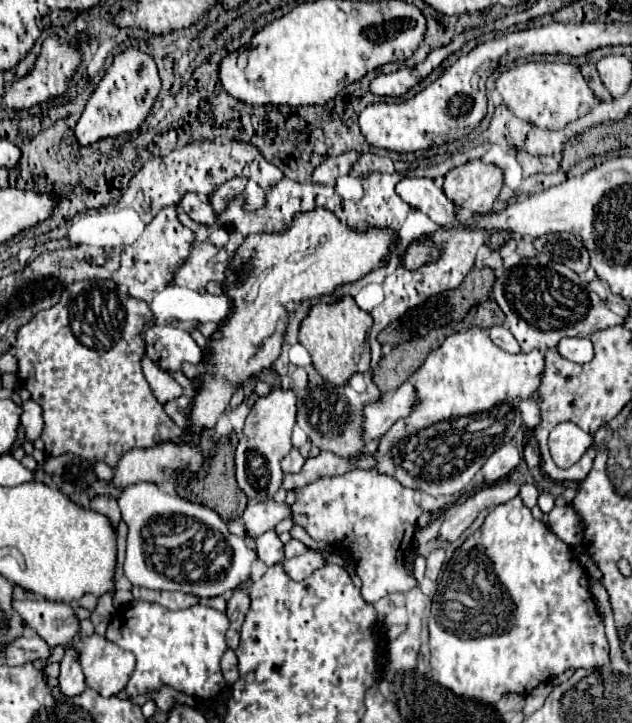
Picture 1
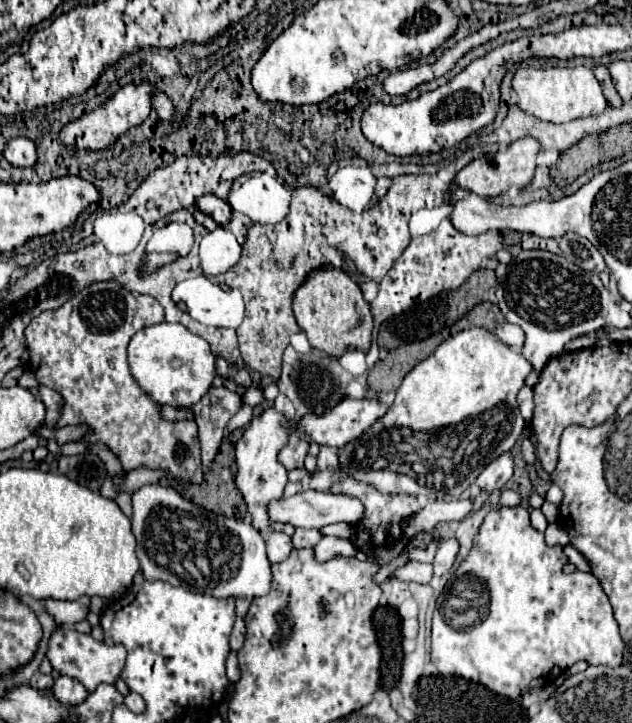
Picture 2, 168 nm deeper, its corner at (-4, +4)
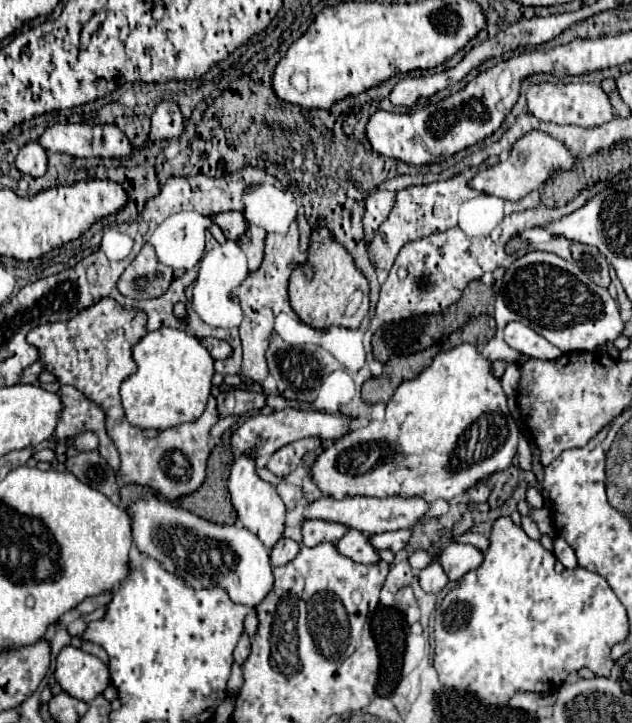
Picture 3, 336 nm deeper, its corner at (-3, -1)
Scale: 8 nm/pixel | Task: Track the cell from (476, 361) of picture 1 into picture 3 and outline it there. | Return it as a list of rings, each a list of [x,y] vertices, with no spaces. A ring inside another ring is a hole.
[[[463,343],[449,351],[441,351],[425,371],[421,371],[415,379],[401,383],[391,401],[387,403],[383,421],[369,421],[369,425],[355,429],[353,433],[347,433],[341,441],[327,447],[313,463],[313,479],[323,493],[337,499],[361,495],[405,499],[421,497],[427,503],[433,503],[435,499],[451,501],[465,489],[473,487],[477,481],[483,481],[489,475],[507,469],[517,453],[517,439],[519,429],[509,413],[507,395],[501,387],[501,379],[493,375],[493,363],[487,357],[483,357],[477,345]],[[467,429],[471,431],[473,463],[469,463],[467,469],[451,469],[449,453],[437,451],[441,447],[431,445],[431,433],[459,433],[459,437],[463,437]]]

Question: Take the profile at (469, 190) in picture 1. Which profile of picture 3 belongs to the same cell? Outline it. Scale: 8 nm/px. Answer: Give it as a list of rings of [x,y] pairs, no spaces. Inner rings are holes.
[[[533,131],[533,133],[527,133],[525,137],[521,137],[513,145],[507,161],[501,161],[501,163],[493,165],[493,167],[487,167],[487,169],[479,171],[469,181],[469,187],[475,189],[475,191],[481,191],[481,193],[487,193],[487,195],[497,195],[501,199],[519,201],[527,193],[531,193],[533,189],[541,187],[549,179],[549,175],[553,171],[557,171],[557,169],[571,169],[575,161],[577,159],[569,153],[569,149],[565,149],[565,145],[561,145],[557,139],[549,137],[547,133]]]

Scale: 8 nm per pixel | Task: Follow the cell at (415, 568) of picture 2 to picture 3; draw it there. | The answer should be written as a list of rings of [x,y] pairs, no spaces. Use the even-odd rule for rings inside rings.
[[[433,561],[431,565],[427,565],[421,573],[419,573],[419,583],[421,583],[421,589],[427,591],[427,593],[439,593],[445,585],[447,585],[447,577],[441,569],[441,565],[437,561]]]

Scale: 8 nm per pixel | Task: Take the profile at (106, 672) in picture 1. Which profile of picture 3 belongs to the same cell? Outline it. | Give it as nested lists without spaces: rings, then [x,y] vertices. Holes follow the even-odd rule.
[[[67,645],[57,655],[55,679],[65,693],[89,703],[111,683],[111,671],[99,657]]]

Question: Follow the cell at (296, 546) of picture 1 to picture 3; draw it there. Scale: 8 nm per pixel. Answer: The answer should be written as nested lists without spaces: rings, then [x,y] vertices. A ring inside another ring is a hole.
[[[305,521],[303,523],[303,545],[315,547],[319,543],[335,543],[347,533],[345,525],[333,525],[329,521]]]

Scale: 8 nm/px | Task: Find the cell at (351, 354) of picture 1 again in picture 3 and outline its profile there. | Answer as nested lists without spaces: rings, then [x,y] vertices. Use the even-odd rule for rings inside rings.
[[[315,229],[311,237],[307,261],[299,263],[291,273],[289,301],[297,317],[313,329],[329,329],[333,325],[359,329],[363,317],[369,311],[369,285],[363,273],[353,265],[349,253],[345,253],[345,249],[341,249],[341,245],[337,245],[337,241],[329,237],[329,231]],[[357,291],[363,295],[363,299],[359,307],[353,313],[349,313],[349,299]]]

